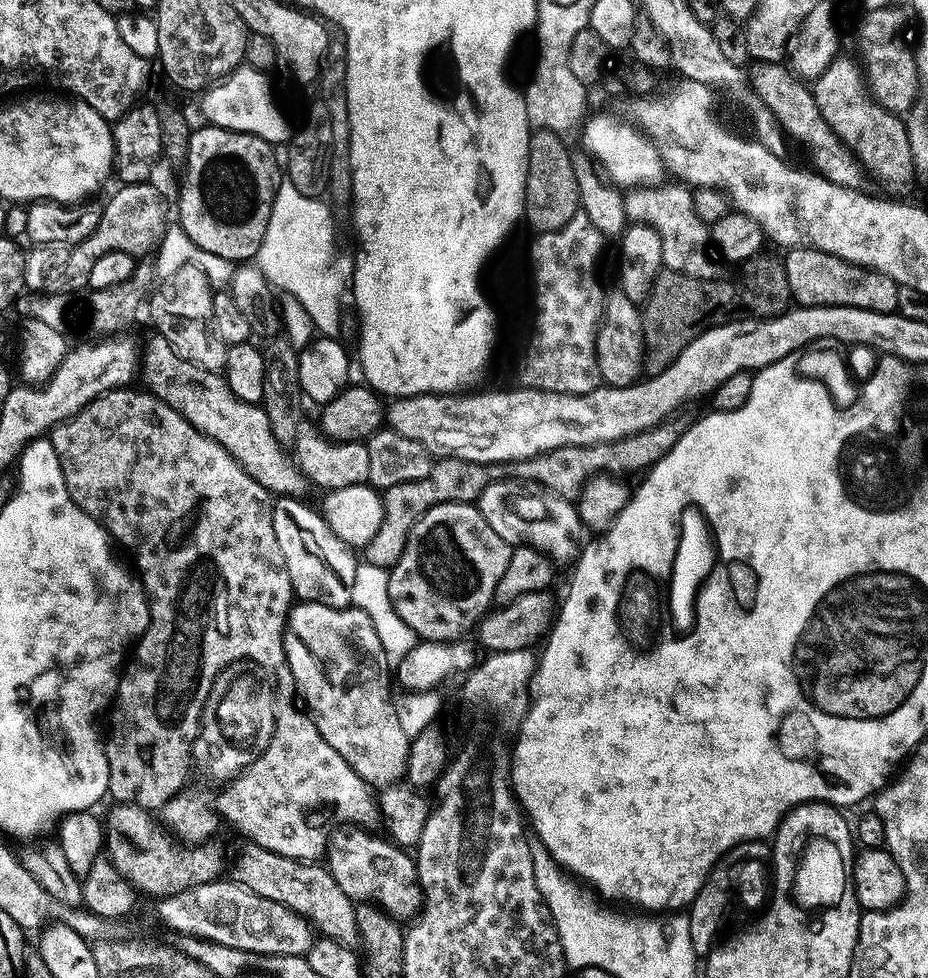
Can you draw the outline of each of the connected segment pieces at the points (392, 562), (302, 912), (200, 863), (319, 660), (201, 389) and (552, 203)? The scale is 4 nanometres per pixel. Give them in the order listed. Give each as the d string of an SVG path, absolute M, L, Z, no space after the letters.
M673 415L652 428L642 430L638 434L630 434L621 440L611 440L605 444L562 446L525 460L487 464L470 462L453 456L437 459L433 463L430 474L426 474L426 478L418 478L418 482L402 482L398 486L383 489L382 526L379 527L374 539L363 548L363 559L374 566L392 569L398 562L398 558L402 558L402 549L384 548L384 540L388 540L388 544L400 544L400 540L408 540L417 522L434 506L470 504L479 501L482 490L486 490L486 486L494 486L494 482L499 480L526 480L549 488L563 500L576 502L580 500L590 482L596 480L601 474L611 474L613 477L620 478L623 472L641 471L640 473L643 473L658 463L676 445L681 434L688 429L689 417L682 415Z
M245 843L243 847L244 849L237 854L230 873L235 883L262 898L284 904L306 920L325 940L333 940L351 949L355 949L361 943L358 922L355 921L357 905L349 896L342 894L342 886L334 882L327 867L316 862L291 860L257 844Z
M119 802L111 806L108 820L106 818L106 856L137 893L144 895L145 892L155 898L173 896L187 888L209 884L221 875L220 860L211 852L211 847L197 846L182 850L186 852L168 850L167 842L156 833L148 817L151 816L149 809Z
M307 602L293 603L284 633L284 658L292 671L295 691L304 699L303 707L318 726L322 738L326 738L326 742L330 742L330 746L334 746L334 750L346 758L349 766L370 786L403 781L410 740L398 722L397 705L394 700L392 702L388 676L384 673L389 671L390 665L383 653L374 623L367 614L353 606L331 608Z
M163 338L155 339L148 348L146 346L146 361L142 366L142 376L148 379L147 387L160 400L165 400L171 408L183 414L198 431L214 438L273 497L289 496L295 500L304 500L310 489L309 478L296 464L293 453L274 436L265 409L259 403L251 404L234 394L221 373L206 370L178 355Z
M535 129L528 138L528 165L526 166L526 190L524 191L523 219L533 229L533 233L539 234L558 230L574 218L576 212L581 211L577 179L574 178L574 166L572 165L573 153L568 152L564 145L565 137L559 132L551 132L549 129Z

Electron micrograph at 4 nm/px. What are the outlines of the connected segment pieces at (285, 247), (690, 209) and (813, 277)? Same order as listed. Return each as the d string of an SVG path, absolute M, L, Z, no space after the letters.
M287 178L281 179L276 197L274 210L270 210L270 222L266 222L266 238L262 238L262 246L256 251L254 262L266 274L268 283L273 289L286 295L293 295L310 314L315 331L320 336L339 337L340 332L340 303L346 300L346 289L349 287L353 257L340 252L336 245L336 224L332 221L332 212L324 205L323 199L302 194L298 186L291 184Z
M680 182L665 183L655 187L637 187L631 189L624 196L625 214L629 221L637 224L649 224L658 230L658 238L662 238L662 262L669 272L686 274L690 278L702 278L703 280L719 280L722 272L718 265L712 261L710 250L710 228L704 224L698 214L695 213L693 189Z
M793 248L783 257L786 282L792 291L792 299L799 307L854 306L862 310L874 310L878 314L896 311L900 285L881 272L846 262L834 254L826 254L813 248Z

